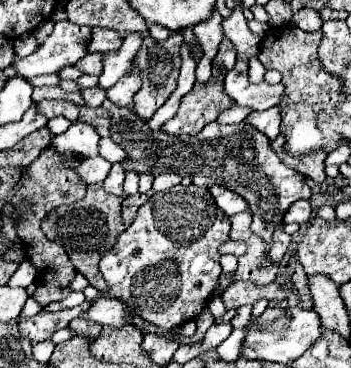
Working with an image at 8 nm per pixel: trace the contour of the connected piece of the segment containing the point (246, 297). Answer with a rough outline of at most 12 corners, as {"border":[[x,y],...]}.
{"border":[[245,281],[231,283],[221,295],[227,309],[253,305],[257,299],[281,301],[277,281],[255,285]]}

